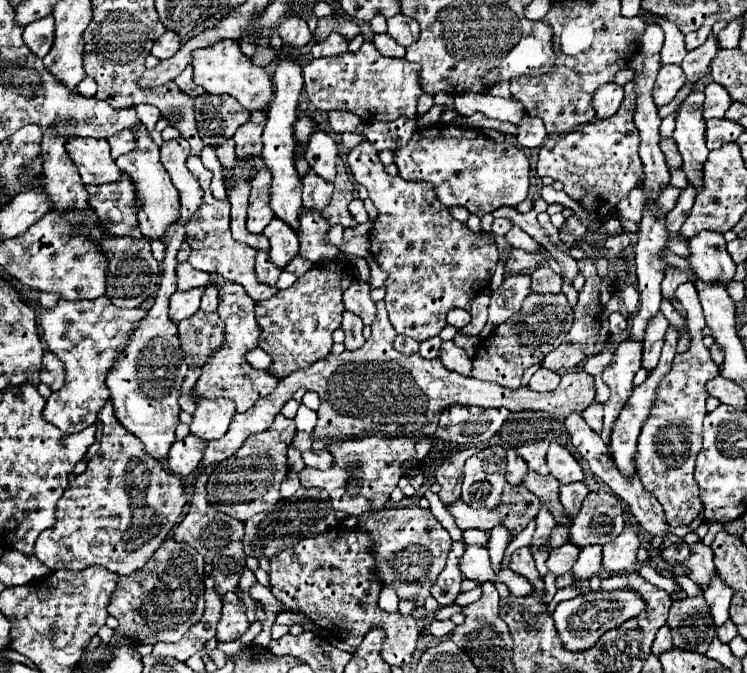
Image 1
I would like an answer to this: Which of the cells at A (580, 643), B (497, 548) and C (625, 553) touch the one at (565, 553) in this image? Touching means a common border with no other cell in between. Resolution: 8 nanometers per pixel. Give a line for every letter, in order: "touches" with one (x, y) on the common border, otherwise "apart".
A: apart
B: apart
C: apart

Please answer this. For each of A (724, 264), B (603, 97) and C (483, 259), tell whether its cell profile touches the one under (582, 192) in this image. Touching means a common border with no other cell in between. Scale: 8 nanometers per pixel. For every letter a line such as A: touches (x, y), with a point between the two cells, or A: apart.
A: apart
B: touches (617, 109)
C: apart

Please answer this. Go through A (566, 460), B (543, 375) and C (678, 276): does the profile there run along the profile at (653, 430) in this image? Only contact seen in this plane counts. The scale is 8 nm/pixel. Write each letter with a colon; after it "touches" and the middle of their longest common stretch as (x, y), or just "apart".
A: apart
B: apart
C: touches (678, 286)

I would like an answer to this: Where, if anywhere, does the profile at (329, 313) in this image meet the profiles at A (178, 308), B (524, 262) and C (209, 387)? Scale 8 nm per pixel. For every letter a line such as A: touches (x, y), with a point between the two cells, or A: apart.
A: apart
B: apart
C: touches (256, 324)

